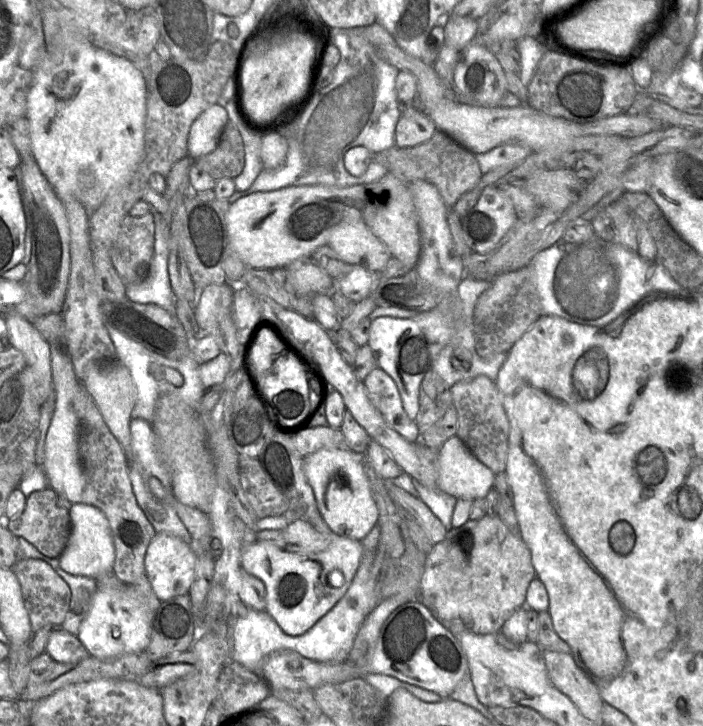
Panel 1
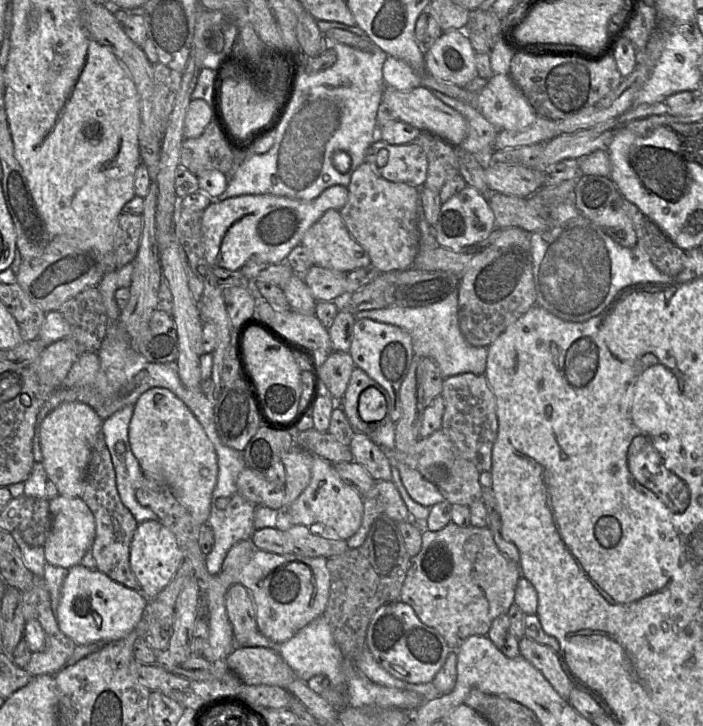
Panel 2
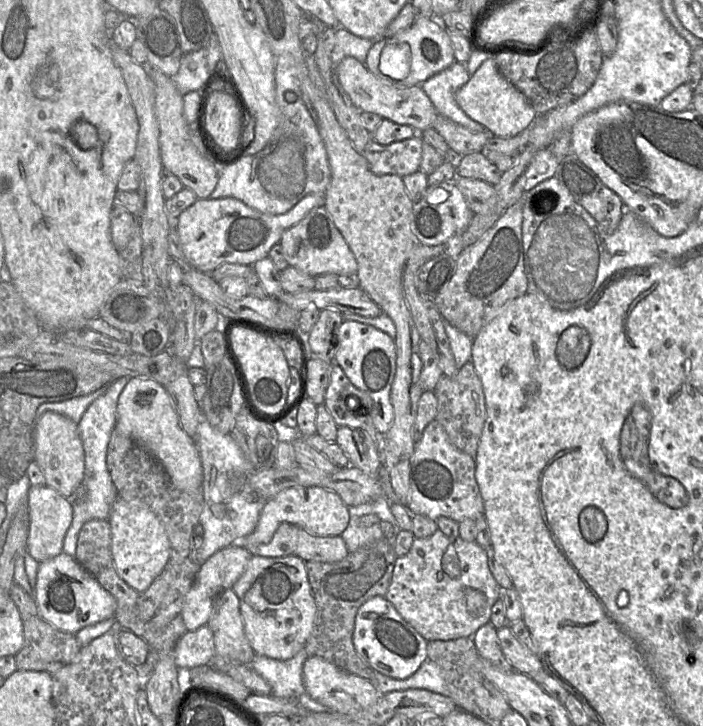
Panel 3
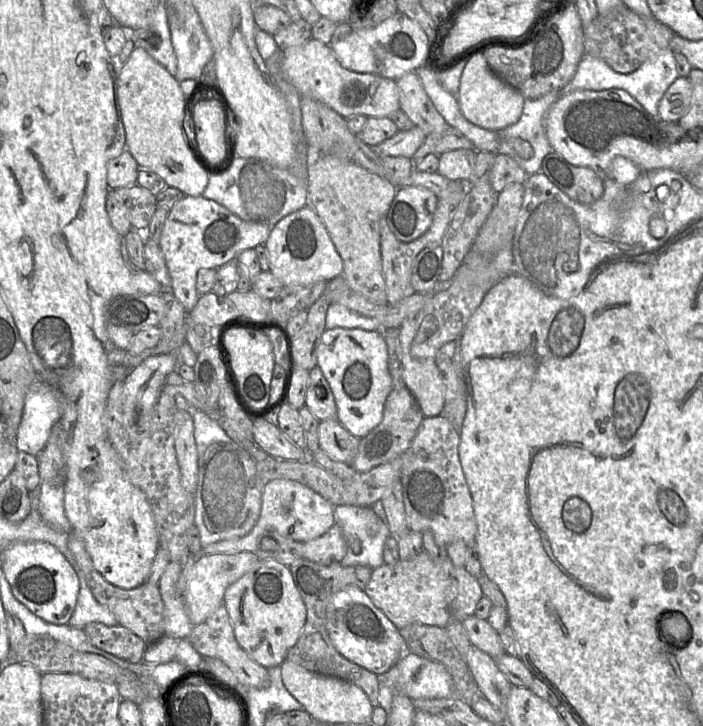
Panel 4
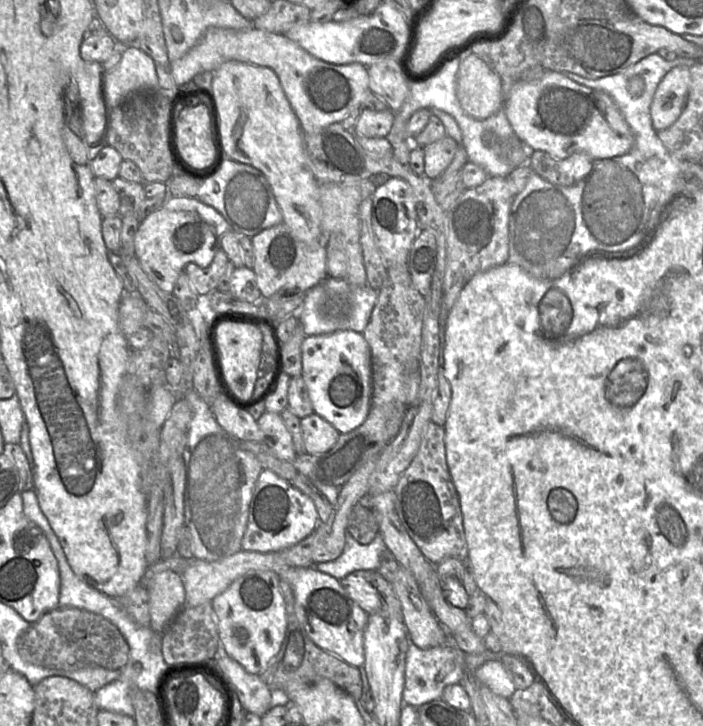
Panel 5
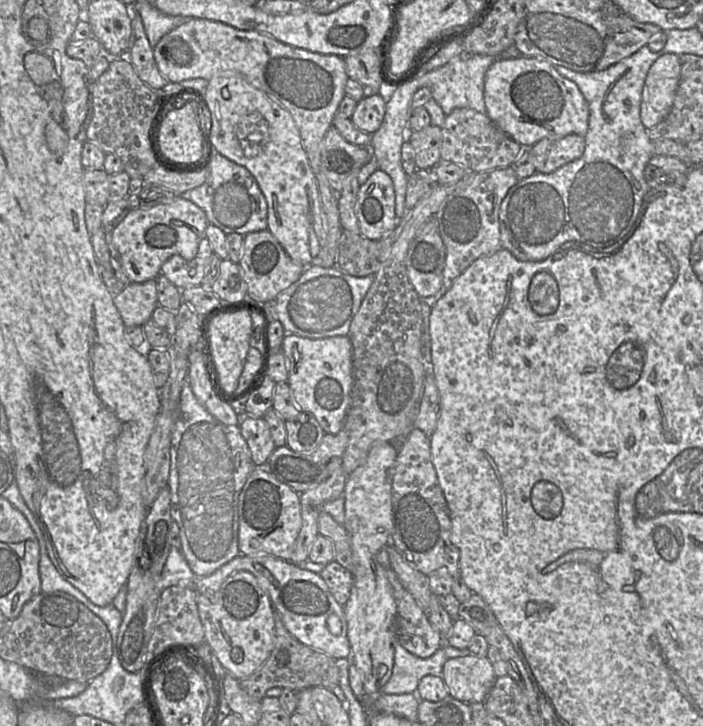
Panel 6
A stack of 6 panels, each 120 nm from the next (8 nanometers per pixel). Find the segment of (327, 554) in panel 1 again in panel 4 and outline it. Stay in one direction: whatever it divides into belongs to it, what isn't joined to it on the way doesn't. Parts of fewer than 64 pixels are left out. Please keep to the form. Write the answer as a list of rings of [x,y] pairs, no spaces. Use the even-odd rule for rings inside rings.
[[[260,559],[250,571],[226,589],[223,603],[238,644],[254,661],[267,669],[284,663],[288,652],[297,643],[307,617],[305,603],[294,583],[290,567],[273,559]]]

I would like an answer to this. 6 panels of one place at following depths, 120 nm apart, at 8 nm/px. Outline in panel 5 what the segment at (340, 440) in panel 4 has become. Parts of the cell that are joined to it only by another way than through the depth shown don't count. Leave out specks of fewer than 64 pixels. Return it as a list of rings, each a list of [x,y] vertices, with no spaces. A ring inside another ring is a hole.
[[[315,413],[301,419],[301,430],[305,452],[313,455],[328,452],[341,435],[332,424]]]

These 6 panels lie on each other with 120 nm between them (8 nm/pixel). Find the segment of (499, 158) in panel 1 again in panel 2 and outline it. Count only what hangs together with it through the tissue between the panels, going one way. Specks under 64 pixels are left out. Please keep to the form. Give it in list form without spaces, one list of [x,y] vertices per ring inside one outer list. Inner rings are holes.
[[[433,91],[433,94],[465,118],[468,130],[462,147],[474,154],[481,166],[486,167],[491,164],[491,155],[495,151],[494,141],[500,129],[493,124],[490,125],[489,121],[478,110],[464,102],[452,98],[445,93]]]

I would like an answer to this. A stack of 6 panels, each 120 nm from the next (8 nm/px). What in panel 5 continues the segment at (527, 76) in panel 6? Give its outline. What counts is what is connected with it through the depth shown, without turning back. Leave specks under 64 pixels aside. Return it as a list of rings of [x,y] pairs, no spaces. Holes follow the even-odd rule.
[[[546,70],[537,79],[506,86],[502,110],[514,132],[530,150],[543,150],[556,159],[583,153],[592,161],[628,153],[634,134],[619,106],[607,93],[578,84],[562,73]]]

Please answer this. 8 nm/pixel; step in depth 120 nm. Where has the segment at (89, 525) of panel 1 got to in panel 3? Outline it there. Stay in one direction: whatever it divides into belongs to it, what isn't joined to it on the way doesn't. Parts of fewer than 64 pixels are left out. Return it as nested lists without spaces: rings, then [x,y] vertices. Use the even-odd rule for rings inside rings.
[[[48,485],[32,486],[29,491],[28,510],[27,552],[38,562],[54,558],[64,552],[64,538],[73,519],[72,501]]]

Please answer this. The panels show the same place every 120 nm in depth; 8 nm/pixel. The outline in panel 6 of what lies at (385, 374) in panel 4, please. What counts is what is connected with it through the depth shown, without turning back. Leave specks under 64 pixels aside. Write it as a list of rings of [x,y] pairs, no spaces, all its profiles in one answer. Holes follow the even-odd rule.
[[[286,334],[283,353],[288,370],[287,383],[297,407],[313,415],[326,434],[337,434],[343,428],[353,385],[353,350],[348,336],[309,339]]]

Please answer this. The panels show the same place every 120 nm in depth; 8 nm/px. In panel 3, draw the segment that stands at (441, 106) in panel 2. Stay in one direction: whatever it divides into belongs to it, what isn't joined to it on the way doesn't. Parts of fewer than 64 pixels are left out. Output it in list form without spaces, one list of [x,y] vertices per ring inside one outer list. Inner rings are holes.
[[[347,57],[333,67],[333,70],[350,98],[361,112],[371,112],[400,125],[408,125],[417,131],[431,128],[438,114],[433,103],[420,86],[398,87],[371,73],[364,63]]]

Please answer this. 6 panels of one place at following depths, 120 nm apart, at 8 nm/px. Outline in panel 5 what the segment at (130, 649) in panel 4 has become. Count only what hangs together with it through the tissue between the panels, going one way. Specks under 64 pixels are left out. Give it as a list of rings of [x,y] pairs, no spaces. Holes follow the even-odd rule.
[[[61,607],[44,613],[21,635],[20,656],[35,665],[55,669],[101,667],[120,670],[129,661],[129,646],[118,630],[104,617],[87,610]]]

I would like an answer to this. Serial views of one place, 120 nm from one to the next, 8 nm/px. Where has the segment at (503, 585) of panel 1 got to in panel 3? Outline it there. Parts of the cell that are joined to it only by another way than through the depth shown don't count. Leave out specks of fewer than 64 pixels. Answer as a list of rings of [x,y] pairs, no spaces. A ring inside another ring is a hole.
[[[438,529],[429,537],[415,538],[410,551],[397,558],[391,584],[384,597],[406,622],[430,641],[472,638],[481,626],[490,622],[492,606],[502,597],[502,592],[489,568],[485,549],[475,541],[465,541],[460,536],[449,537]]]

